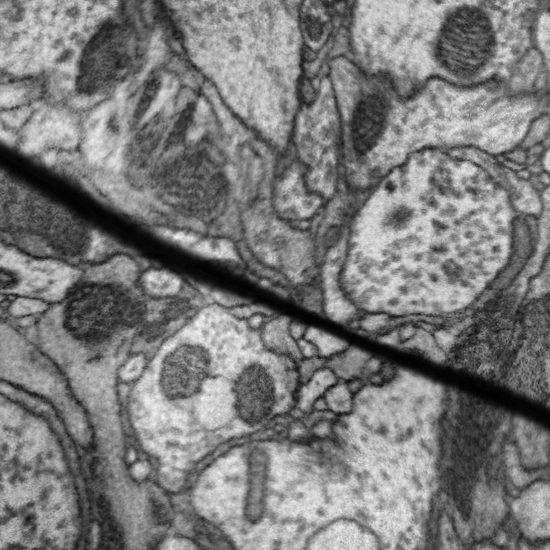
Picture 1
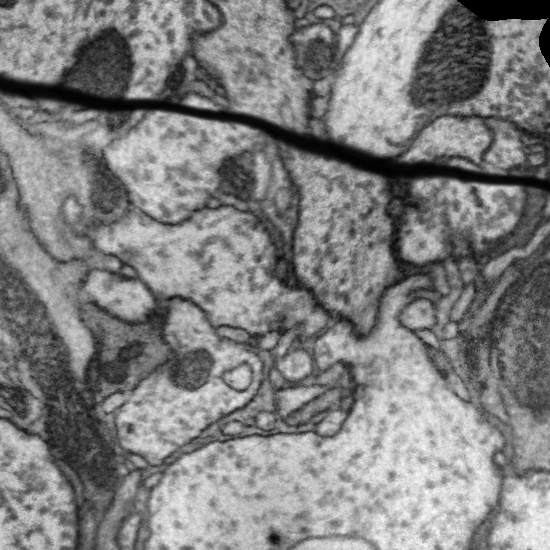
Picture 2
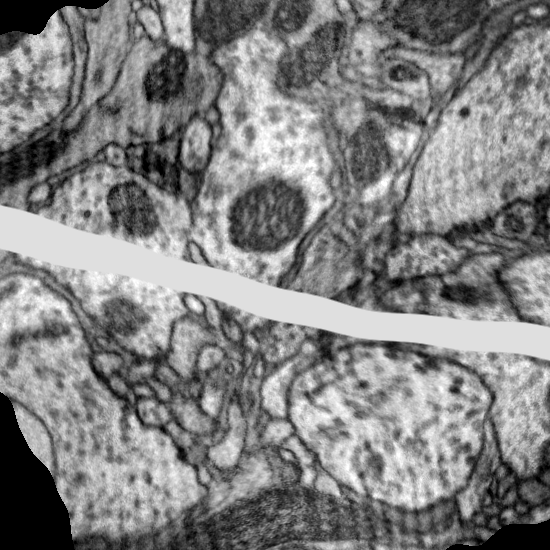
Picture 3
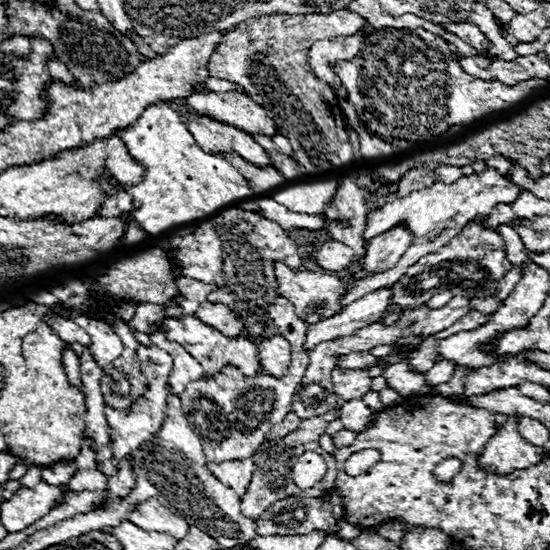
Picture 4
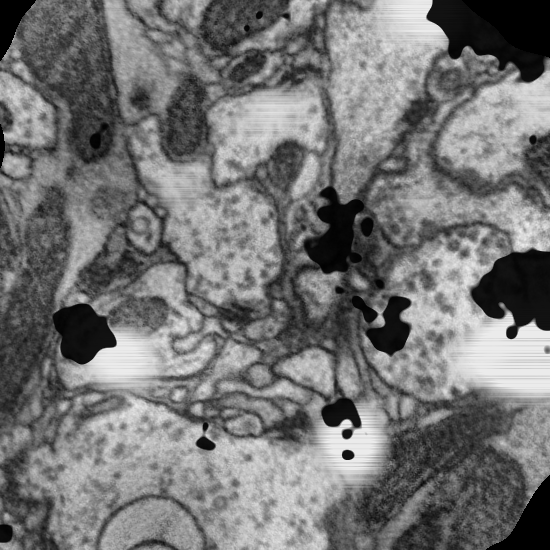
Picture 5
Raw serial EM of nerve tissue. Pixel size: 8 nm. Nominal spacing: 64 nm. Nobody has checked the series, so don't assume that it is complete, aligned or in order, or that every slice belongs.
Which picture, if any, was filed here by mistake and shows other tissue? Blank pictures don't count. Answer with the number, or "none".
4

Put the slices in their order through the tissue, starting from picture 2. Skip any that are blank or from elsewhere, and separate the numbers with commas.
2, 5, 3, 1

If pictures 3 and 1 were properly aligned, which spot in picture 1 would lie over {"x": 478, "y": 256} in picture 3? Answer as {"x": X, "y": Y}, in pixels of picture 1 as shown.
{"x": 332, "y": 87}

